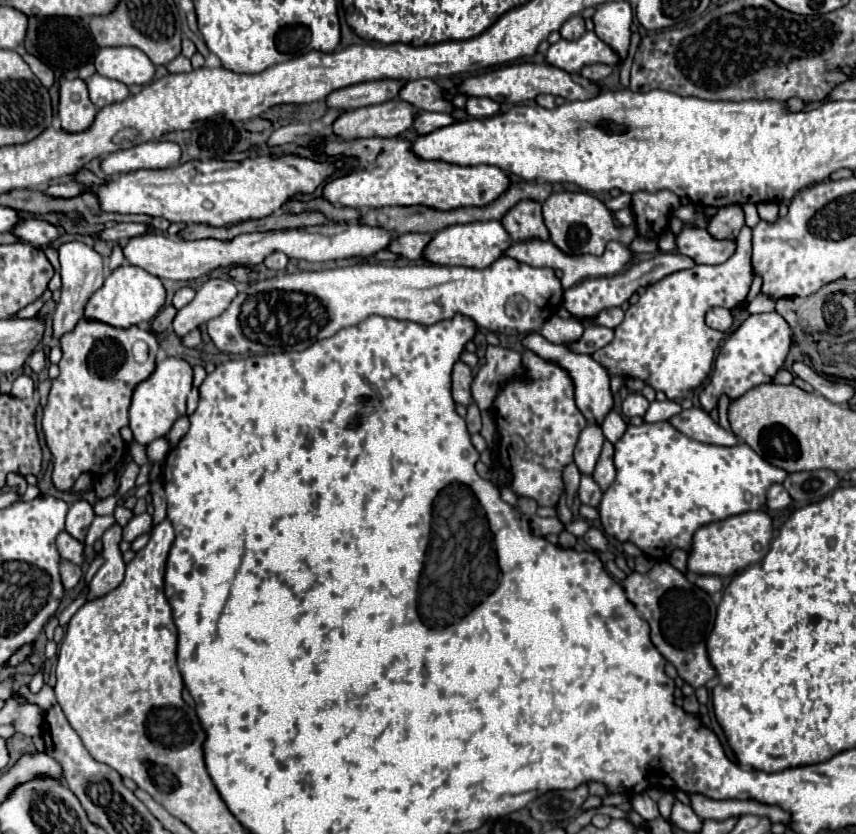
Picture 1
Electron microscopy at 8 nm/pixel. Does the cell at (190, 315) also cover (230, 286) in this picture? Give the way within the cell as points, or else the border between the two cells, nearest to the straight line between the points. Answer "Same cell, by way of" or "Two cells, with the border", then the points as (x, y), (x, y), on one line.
Same cell, by way of (197, 303)

